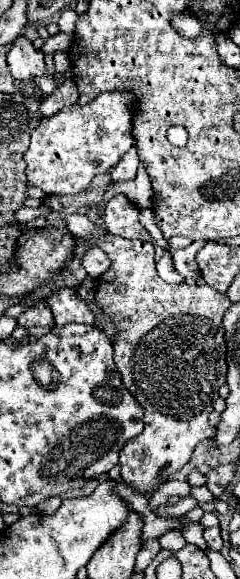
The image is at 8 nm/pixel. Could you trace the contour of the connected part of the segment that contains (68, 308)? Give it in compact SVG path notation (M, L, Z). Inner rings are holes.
M69 288L55 290L47 298L47 304L49 304L49 308L51 308L53 316L55 316L57 326L65 326L69 322L81 322L81 324L101 328L101 324L97 322L95 314L89 310L87 304L83 304L83 300L77 298L75 290L69 290Z

